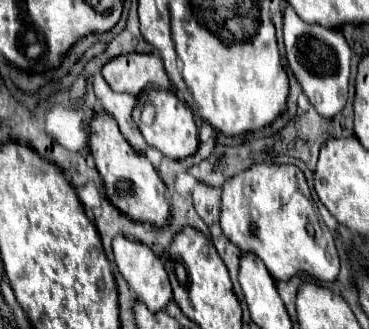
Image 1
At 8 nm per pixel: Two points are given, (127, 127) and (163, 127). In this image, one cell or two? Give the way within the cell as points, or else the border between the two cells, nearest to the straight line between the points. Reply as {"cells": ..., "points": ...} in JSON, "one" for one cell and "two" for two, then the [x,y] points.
{"cells":"two","points":[[136,98],[136,107],[132,112],[133,121],[140,129],[146,144],[149,144],[149,149]]}

